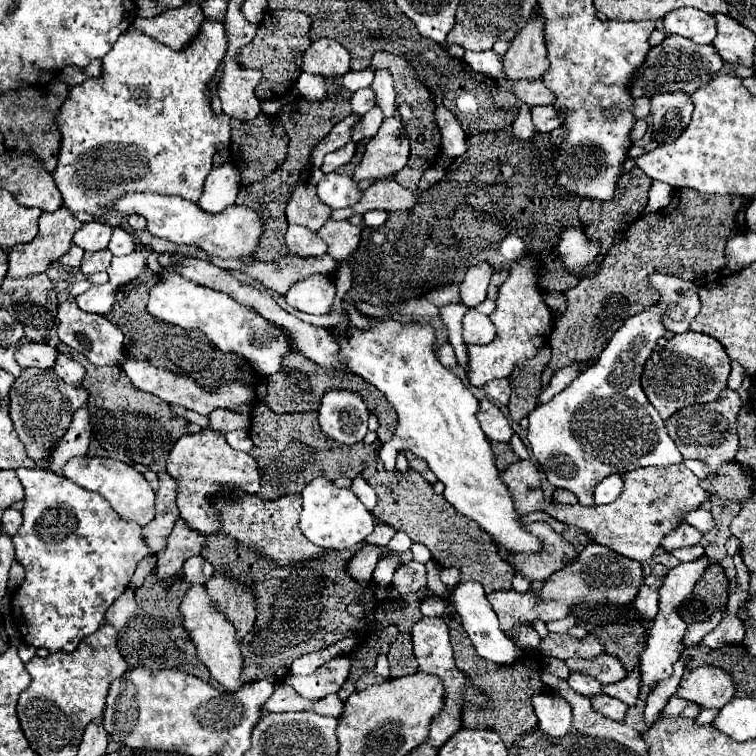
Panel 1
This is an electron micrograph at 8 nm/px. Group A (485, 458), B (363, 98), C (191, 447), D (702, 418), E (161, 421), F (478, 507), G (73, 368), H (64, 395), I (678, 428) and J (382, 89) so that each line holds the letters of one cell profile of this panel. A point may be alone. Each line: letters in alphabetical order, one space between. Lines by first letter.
A F
B
C
D I
E
G
H
J

